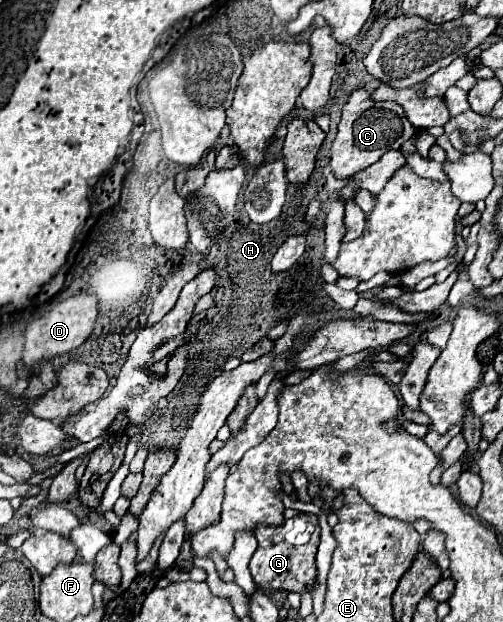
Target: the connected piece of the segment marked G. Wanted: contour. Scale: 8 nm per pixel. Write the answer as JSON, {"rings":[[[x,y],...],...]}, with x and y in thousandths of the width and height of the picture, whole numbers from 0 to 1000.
{"rings":[[[511,846],[507,865],[515,871],[499,904],[495,916],[503,923],[503,932],[519,945],[555,945],[575,952],[610,952],[630,942],[630,910],[626,910],[626,887],[634,875],[634,859],[622,859],[618,868],[602,878],[583,878],[563,865],[563,849],[547,846]]]}

